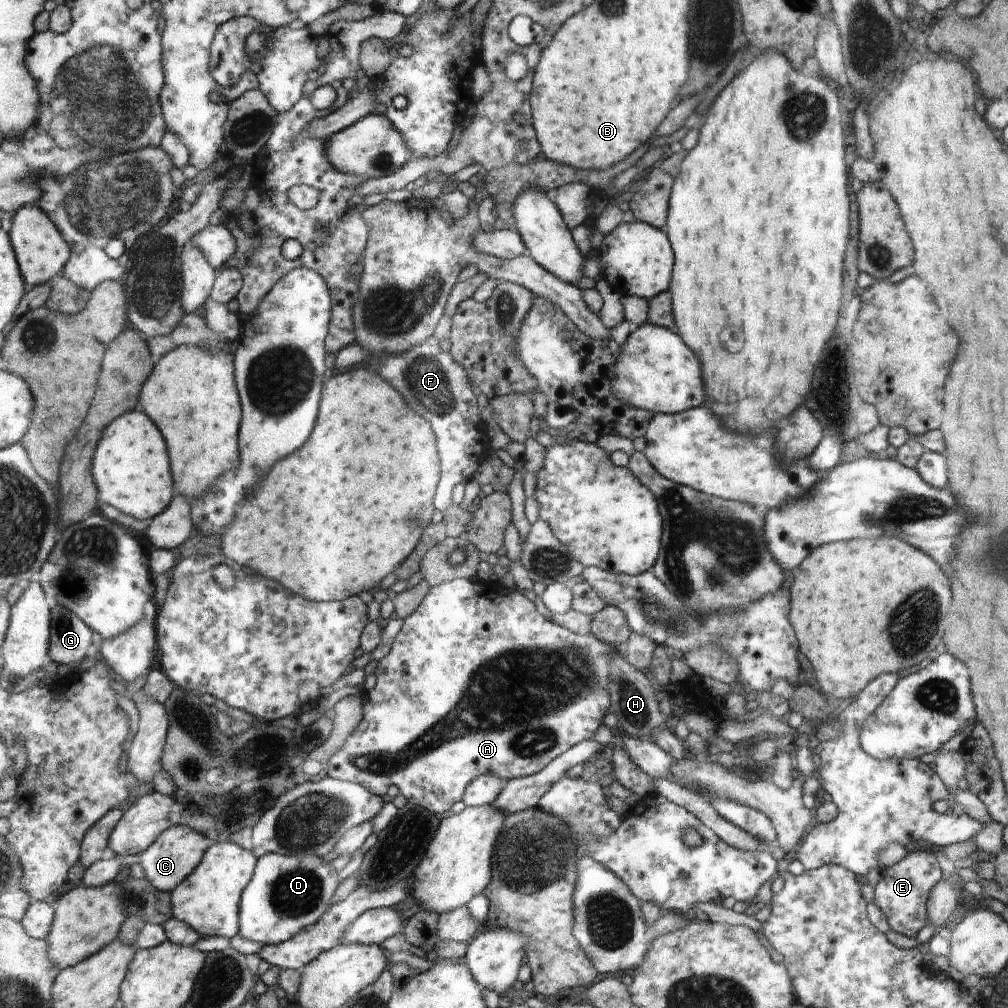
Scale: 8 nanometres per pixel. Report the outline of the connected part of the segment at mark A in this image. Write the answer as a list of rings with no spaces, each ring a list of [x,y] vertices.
[[[455,579],[450,582],[431,583],[422,603],[404,620],[402,629],[394,638],[390,652],[379,660],[375,672],[376,686],[366,691],[363,696],[363,718],[356,726],[356,730],[348,736],[348,740],[344,740],[344,744],[336,748],[336,752],[327,758],[327,777],[360,784],[380,797],[387,794],[389,786],[396,786],[407,803],[422,806],[434,815],[443,817],[450,813],[454,803],[462,799],[465,789],[477,780],[478,776],[494,774],[506,782],[534,775],[553,763],[558,756],[562,755],[562,752],[567,752],[576,744],[592,738],[596,730],[604,724],[606,710],[610,708],[608,664],[612,662],[614,656],[616,656],[616,650],[610,648],[610,644],[600,642],[598,638],[592,636],[592,633],[574,634],[569,629],[544,619],[529,595],[517,589],[508,590],[499,583],[498,579],[493,582]]]

